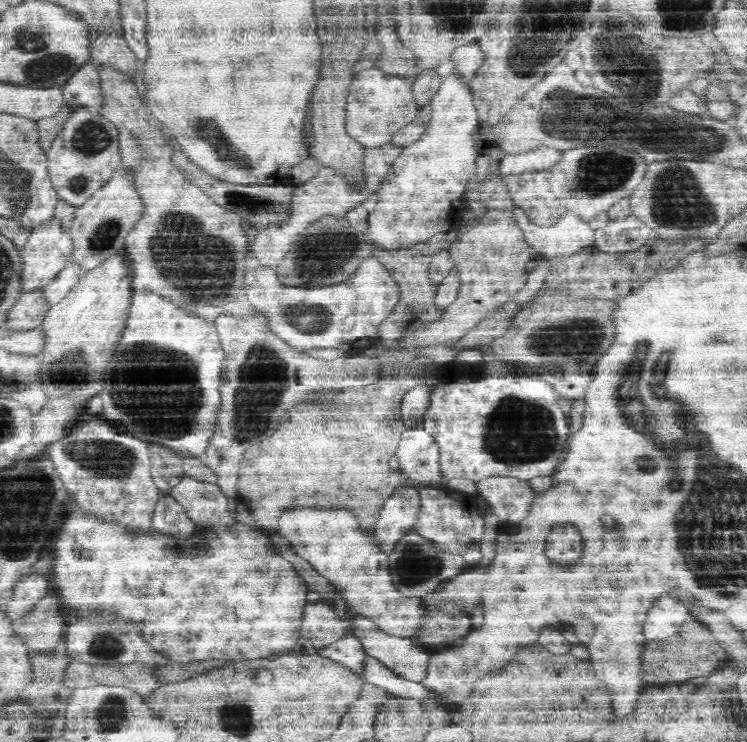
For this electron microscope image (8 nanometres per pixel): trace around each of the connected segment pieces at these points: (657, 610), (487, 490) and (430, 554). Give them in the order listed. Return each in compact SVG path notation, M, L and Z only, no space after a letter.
M668 594L664 598L658 598L652 612L648 612L648 622L644 628L644 634L648 640L662 640L674 632L686 622L688 608L680 600L672 600Z
M512 477L480 478L474 484L476 496L484 498L494 506L494 511L502 522L518 523L526 518L536 496L529 490L526 481Z
M415 530L398 540L394 552L388 557L390 581L396 591L406 598L422 598L426 592L438 588L442 580L450 580L468 568L462 556L440 551L432 541L426 541Z

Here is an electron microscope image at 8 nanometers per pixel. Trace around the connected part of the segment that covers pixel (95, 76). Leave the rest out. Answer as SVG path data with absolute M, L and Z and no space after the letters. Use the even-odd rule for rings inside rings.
M94 63L82 66L61 88L66 105L71 107L88 106L96 110L105 103L102 78Z

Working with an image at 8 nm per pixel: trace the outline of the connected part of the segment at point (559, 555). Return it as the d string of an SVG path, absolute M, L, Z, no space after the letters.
M572 525L556 527L547 538L546 556L556 562L572 562L580 557L583 545L578 531Z

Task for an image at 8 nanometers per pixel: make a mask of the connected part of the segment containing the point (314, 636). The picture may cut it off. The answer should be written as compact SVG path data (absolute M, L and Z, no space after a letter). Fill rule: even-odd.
M340 597L337 598L336 606L334 606L336 612L326 602L308 604L302 616L301 637L310 640L314 648L319 649L326 648L332 642L351 632L348 620L344 616L346 608L348 608L347 603Z

